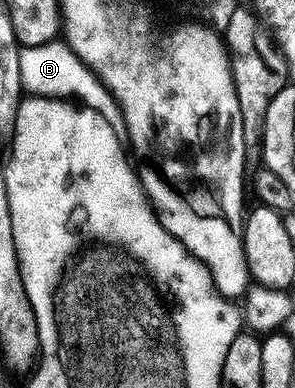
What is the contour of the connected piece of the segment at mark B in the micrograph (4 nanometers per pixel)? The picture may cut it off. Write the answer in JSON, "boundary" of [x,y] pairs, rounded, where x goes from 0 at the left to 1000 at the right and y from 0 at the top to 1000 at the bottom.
{"boundary":[[[186,98],[156,113],[78,121],[64,131],[64,144],[68,201],[75,224],[92,240],[173,253],[247,253],[346,296],[380,325],[380,345],[393,345],[403,356],[427,351],[420,299],[407,273],[386,260],[386,245],[346,219],[332,193],[241,129],[234,113]]]}

